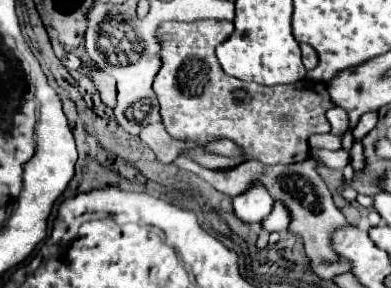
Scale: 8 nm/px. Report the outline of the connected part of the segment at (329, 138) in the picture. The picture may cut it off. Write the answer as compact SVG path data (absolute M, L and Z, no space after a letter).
M327 133L327 135L313 135L311 139L309 139L309 145L311 147L317 147L317 149L331 149L331 151L335 151L335 149L342 148L342 138L340 136L331 135L331 133Z

